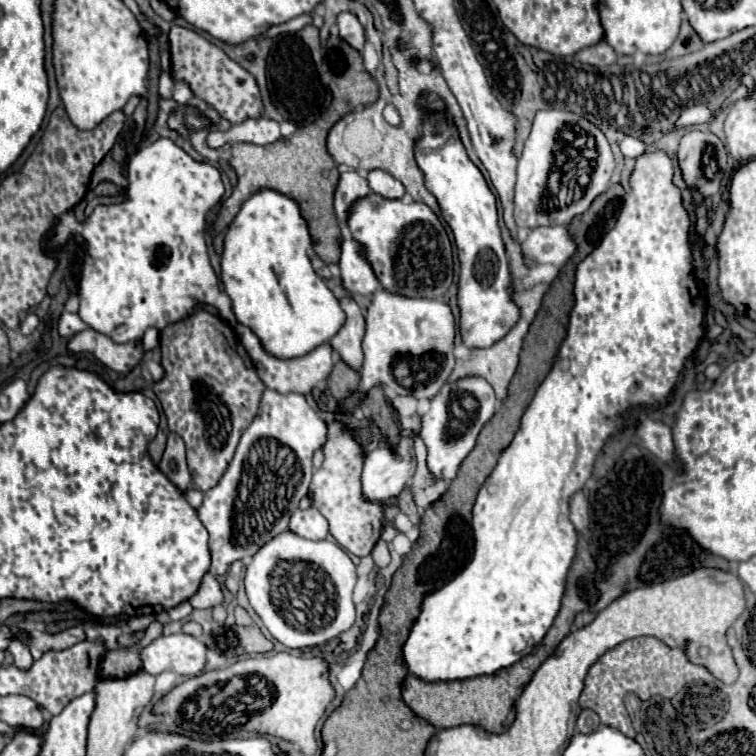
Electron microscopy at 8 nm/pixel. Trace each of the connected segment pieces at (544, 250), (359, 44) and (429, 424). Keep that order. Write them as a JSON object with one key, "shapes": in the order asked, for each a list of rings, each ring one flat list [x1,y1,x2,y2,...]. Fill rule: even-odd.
{"shapes":[[[537,227,521,243,521,253,525,259,531,259,535,265,551,263,551,265,563,267,569,261,569,257,575,253,575,243,573,239,569,239,567,227]],[[341,13,337,17,337,25,339,25,339,35,343,41,347,41,353,49,357,49,359,53,363,53,363,45,365,45,365,31,361,27,361,23,357,21,357,17,353,13]],[[463,377,453,383,445,383,441,391,431,399,429,411,421,417,421,437,427,445,427,465,435,477,447,481,455,479,461,461,475,447,475,439,481,427,493,417,497,397,493,387,481,377]]]}

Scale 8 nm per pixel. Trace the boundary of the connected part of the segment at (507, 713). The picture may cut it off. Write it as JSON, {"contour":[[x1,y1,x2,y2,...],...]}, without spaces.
{"contour":[[557,615,551,633,525,657,521,663,505,671,497,671,497,675,481,675,477,679,463,679,461,683,425,683,413,675,407,675,401,685,401,699,405,705,421,719,425,719,435,729,447,729,457,725,477,725,489,733,505,733,513,723,513,701,525,689,533,671,557,649,563,635,569,633,573,619,565,619,565,615]]}

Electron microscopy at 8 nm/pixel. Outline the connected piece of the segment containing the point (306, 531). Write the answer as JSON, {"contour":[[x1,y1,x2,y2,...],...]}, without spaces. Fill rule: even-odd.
{"contour":[[313,507,301,511,297,509,291,515,289,529,305,539,325,539,327,537,327,519]]}

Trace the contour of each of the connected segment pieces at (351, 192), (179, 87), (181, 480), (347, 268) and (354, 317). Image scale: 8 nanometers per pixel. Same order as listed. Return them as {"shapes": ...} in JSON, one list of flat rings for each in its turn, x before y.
{"shapes":[[[357,171,341,173,337,189,335,189,333,205,335,205,335,215,337,215,337,221,339,221,339,227,341,227,343,235,349,235,345,219,347,219,347,211,349,211,351,203,357,201,359,197,369,195,369,193,371,193,371,189,367,185,367,179,363,179]],[[175,81,175,93,173,93,173,101,179,105,185,105,191,99,191,91,189,87,185,87,185,83,177,83]],[[175,433,167,435,167,447,163,451,163,457,159,461,161,473,181,491,189,487,189,471,185,461,185,443,181,443,181,437]],[[353,239,341,241,339,269,341,269,343,287,351,295,355,295,355,293,373,295,379,289,373,269,369,267,369,263,365,263,365,259,361,259,361,247,357,247,357,243,353,243]],[[343,297,341,307,347,315,347,321,341,327,341,331,331,339,329,345,333,347,335,353,339,353,339,357,349,367,359,371,361,365,363,365,361,341,363,341,363,335,365,335,365,317,363,317,361,307,351,297]]]}

